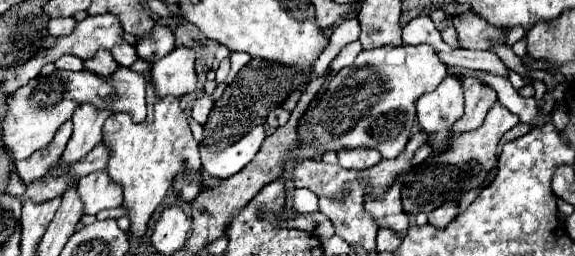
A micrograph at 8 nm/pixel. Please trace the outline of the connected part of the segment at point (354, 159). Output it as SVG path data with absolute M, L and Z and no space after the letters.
M343 149L337 151L337 157L343 169L369 169L381 161L377 149Z

